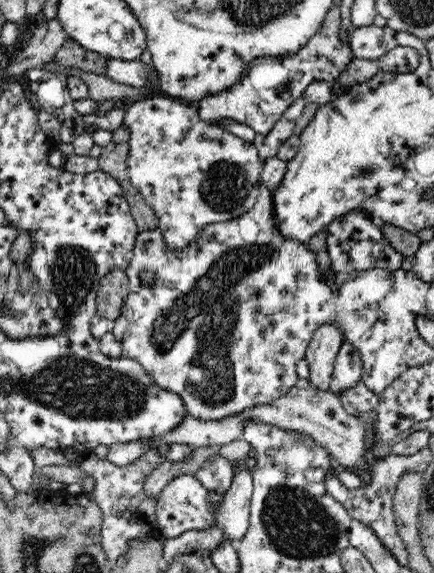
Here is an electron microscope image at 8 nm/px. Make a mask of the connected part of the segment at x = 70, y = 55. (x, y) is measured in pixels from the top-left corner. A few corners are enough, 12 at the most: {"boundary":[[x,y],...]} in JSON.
{"boundary":[[68,39],[54,62],[106,76],[110,56]]}

